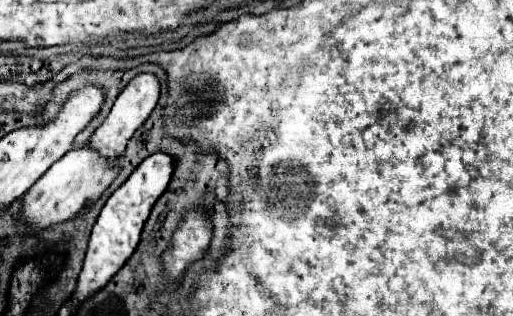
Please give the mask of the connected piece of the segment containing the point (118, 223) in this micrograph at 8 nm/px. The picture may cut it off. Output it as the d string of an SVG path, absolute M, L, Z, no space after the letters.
M157 152L149 158L145 158L141 162L141 166L129 176L129 180L115 190L115 194L107 200L107 204L103 206L93 232L91 232L91 240L89 240L89 250L87 250L87 258L77 282L77 296L91 296L93 292L97 292L99 288L103 288L113 274L121 268L121 264L125 264L125 260L129 260L129 256L133 254L133 248L137 248L139 244L139 234L141 228L153 208L153 204L157 202L157 196L161 196L161 192L165 192L169 180L173 174L173 164L171 164L171 156Z

